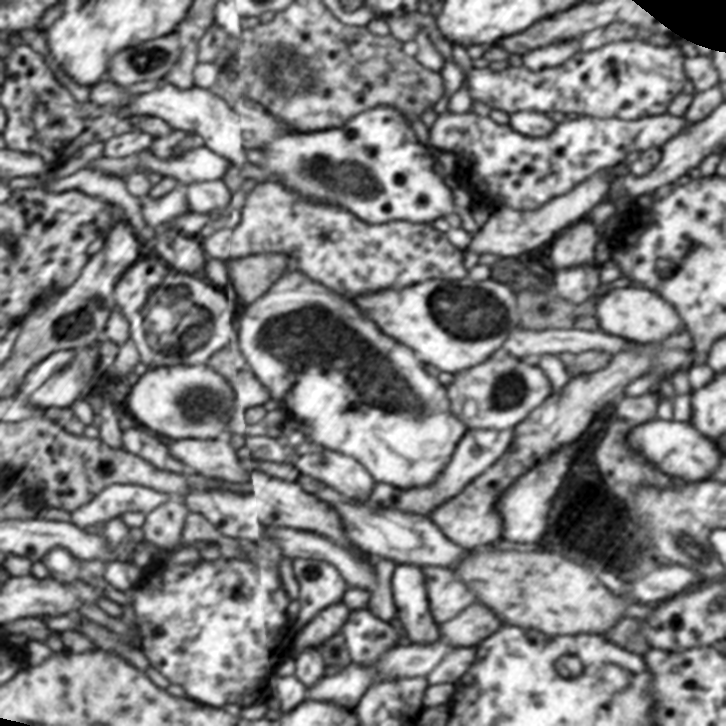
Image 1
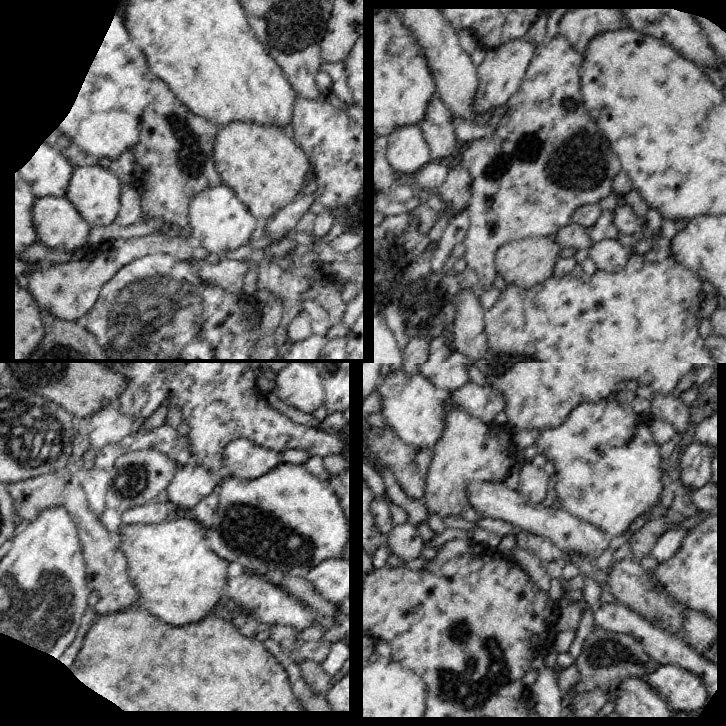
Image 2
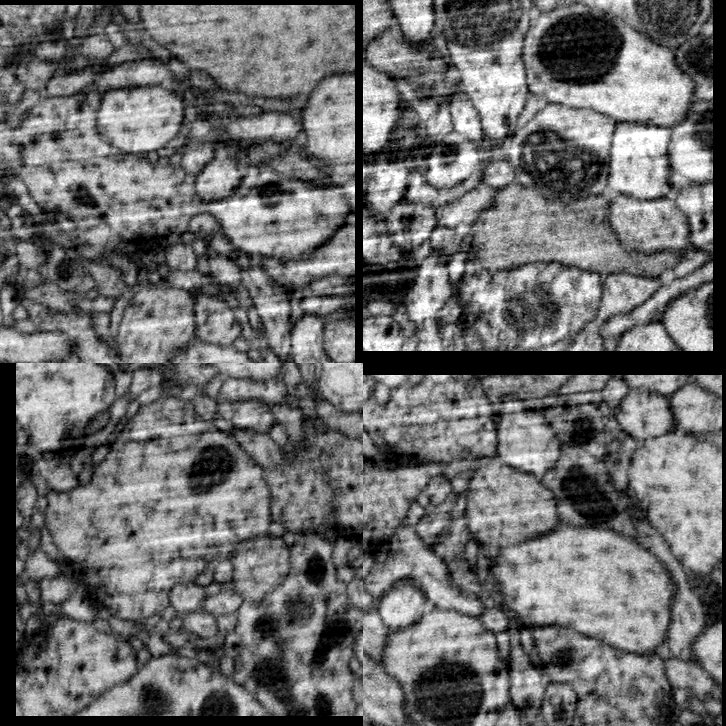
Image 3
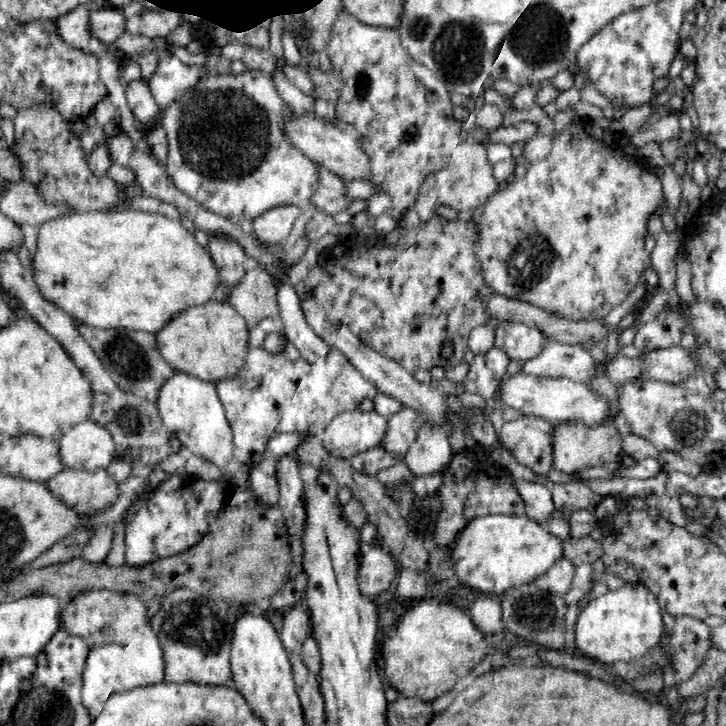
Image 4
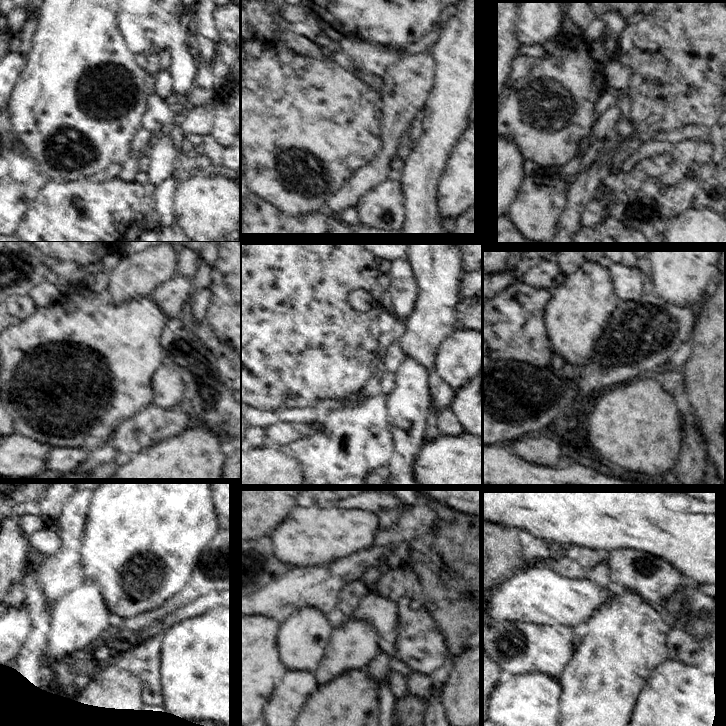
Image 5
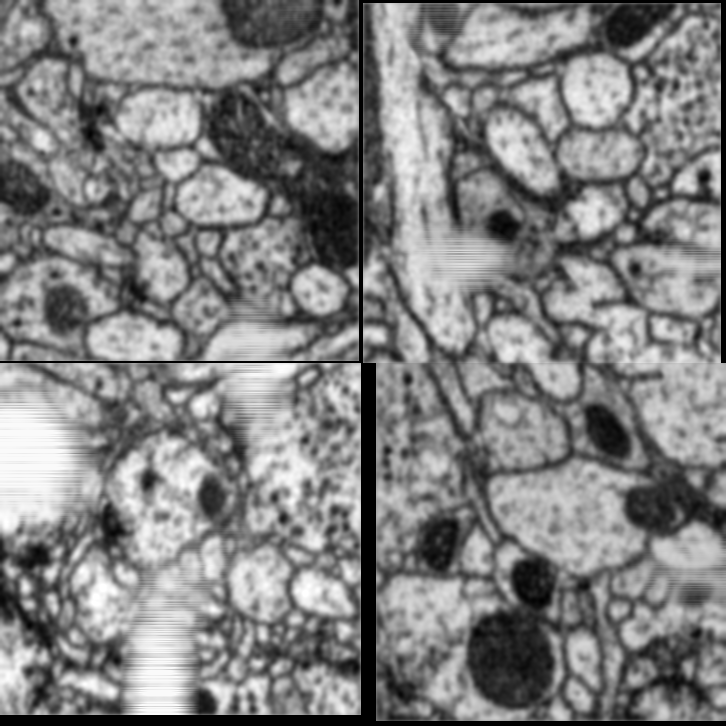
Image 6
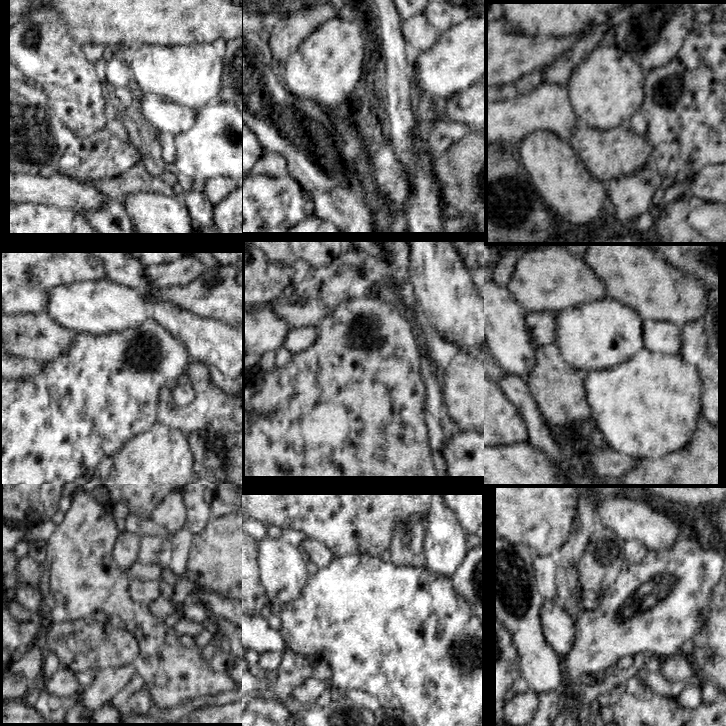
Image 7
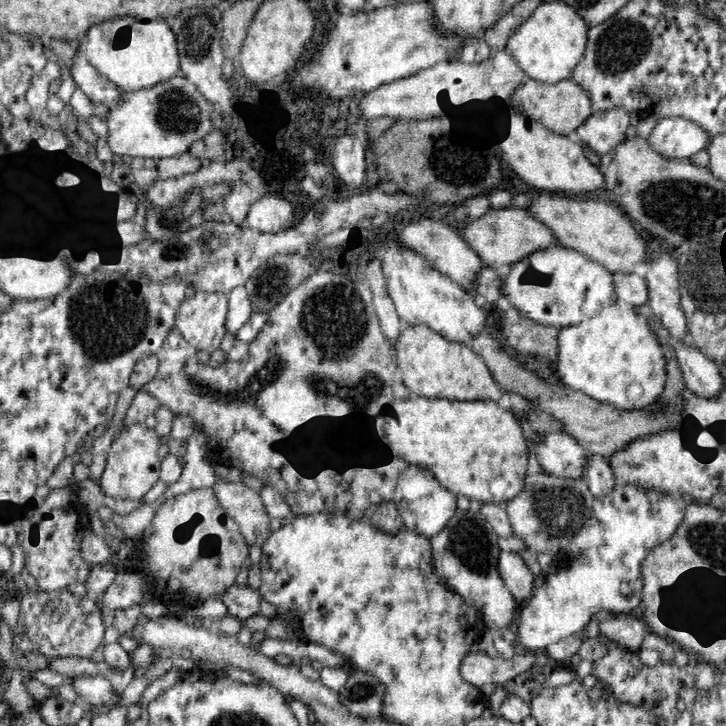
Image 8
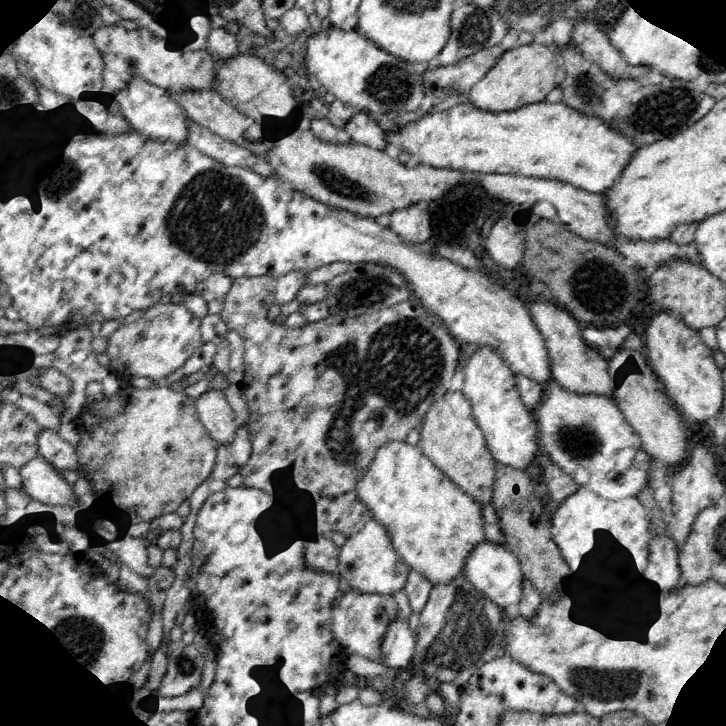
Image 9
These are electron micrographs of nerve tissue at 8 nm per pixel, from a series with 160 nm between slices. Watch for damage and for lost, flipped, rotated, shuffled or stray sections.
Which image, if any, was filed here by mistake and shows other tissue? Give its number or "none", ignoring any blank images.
1

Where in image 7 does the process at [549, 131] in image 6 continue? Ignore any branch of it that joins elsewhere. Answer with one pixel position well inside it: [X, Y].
[547, 111]

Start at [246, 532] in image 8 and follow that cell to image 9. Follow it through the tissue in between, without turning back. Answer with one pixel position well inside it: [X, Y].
[216, 415]

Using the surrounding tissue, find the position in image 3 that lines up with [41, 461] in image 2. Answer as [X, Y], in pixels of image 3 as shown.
[540, 135]

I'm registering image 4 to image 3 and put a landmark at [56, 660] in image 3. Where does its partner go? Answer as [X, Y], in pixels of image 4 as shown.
[643, 59]

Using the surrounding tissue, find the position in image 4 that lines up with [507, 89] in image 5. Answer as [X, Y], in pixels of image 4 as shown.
[692, 386]

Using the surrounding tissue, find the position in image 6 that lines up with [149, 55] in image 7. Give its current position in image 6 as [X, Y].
[132, 102]

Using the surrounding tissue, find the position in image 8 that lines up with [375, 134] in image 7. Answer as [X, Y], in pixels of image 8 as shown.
[337, 113]

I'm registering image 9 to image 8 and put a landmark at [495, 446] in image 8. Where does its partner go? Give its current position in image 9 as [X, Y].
[463, 550]

